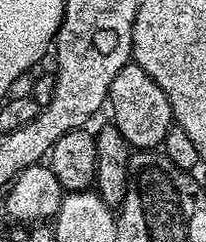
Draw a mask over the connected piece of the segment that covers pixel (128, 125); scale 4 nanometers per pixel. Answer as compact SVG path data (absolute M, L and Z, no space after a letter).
M136 64L125 66L120 68L120 72L116 72L116 80L112 80L110 89L108 110L114 113L112 125L134 150L153 150L161 147L170 127L175 125L168 96L164 96L160 84L156 84L156 80L152 80L152 76L148 76L148 72L144 72L144 68Z

